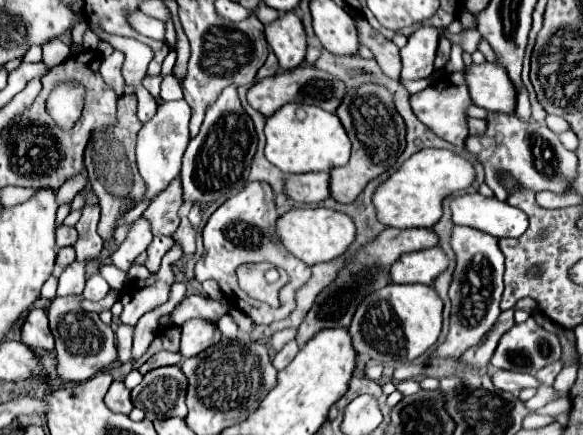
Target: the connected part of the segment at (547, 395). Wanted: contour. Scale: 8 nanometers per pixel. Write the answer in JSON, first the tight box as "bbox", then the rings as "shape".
{"bbox":[527,385,559,411],"shape":[[[541,385],[541,387],[537,389],[537,395],[535,395],[533,399],[527,401],[527,407],[529,407],[531,411],[537,411],[539,407],[543,407],[543,405],[555,401],[555,399],[559,399],[559,393],[557,393],[553,387],[545,387],[545,385]]]}

